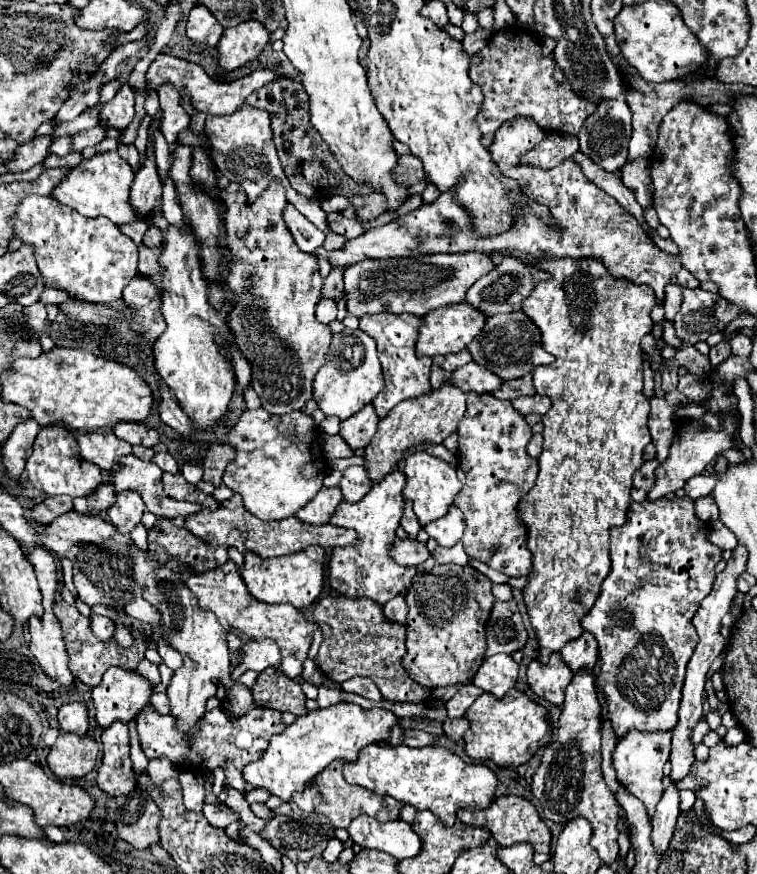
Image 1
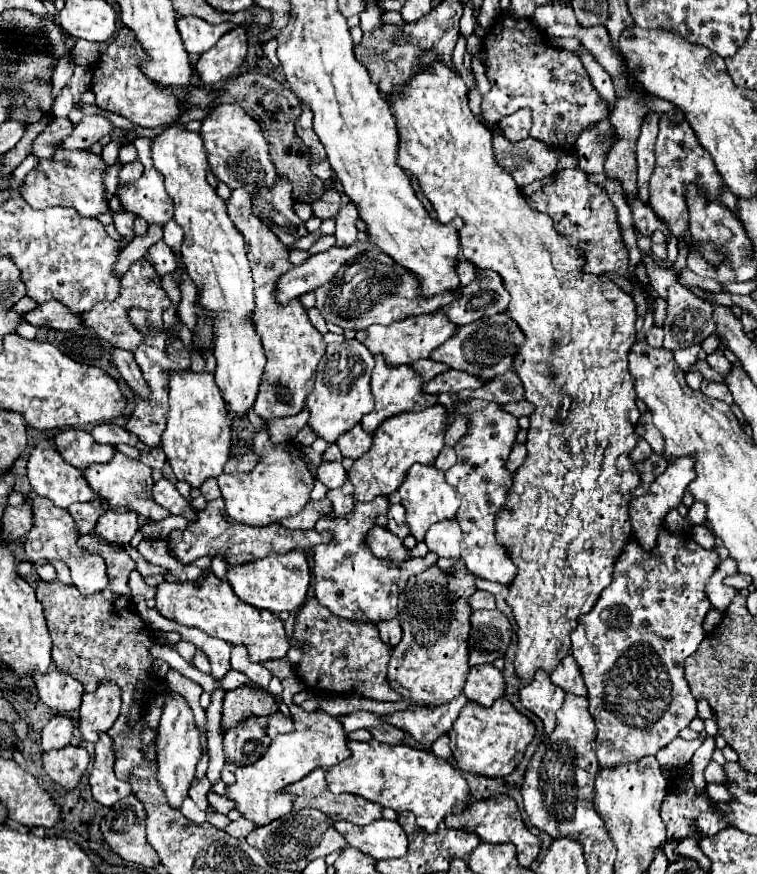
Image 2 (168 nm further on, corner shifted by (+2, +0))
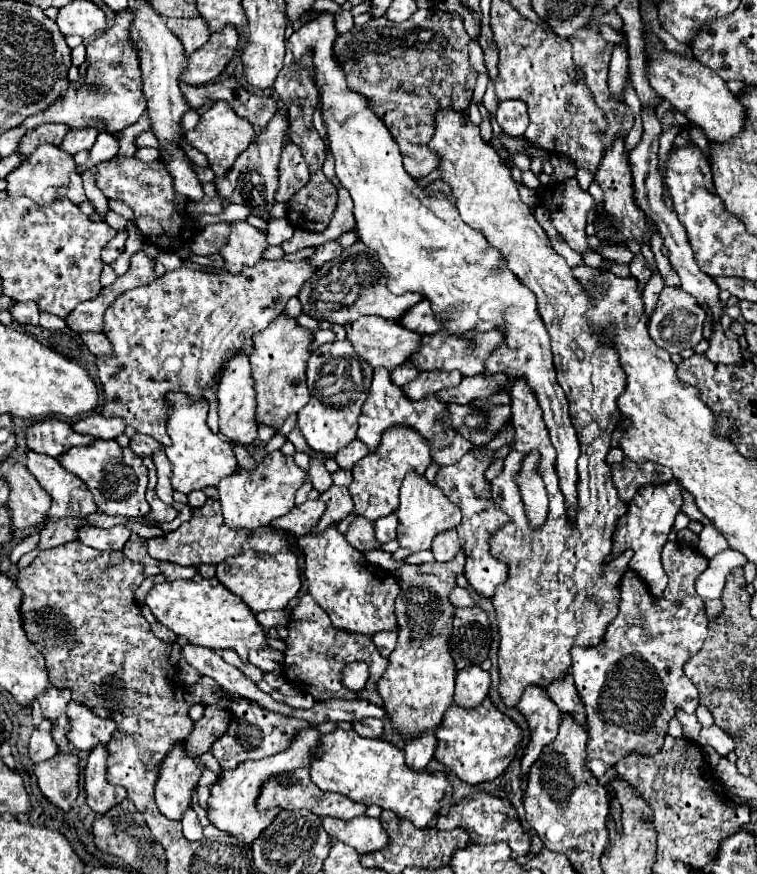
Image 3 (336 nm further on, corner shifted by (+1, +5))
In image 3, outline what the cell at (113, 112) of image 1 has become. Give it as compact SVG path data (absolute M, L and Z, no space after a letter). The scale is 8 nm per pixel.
M93 127L71 129L71 131L65 135L65 139L63 139L63 143L61 143L59 147L65 149L67 153L75 155L75 153L79 153L79 151L91 149L93 143L95 143L95 139L97 139L97 133L99 133L99 131L93 129Z

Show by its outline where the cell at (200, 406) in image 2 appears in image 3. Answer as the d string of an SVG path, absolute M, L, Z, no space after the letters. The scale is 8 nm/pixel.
M173 391L167 395L167 405L169 405L167 433L169 433L173 443L169 447L165 447L163 451L165 451L165 455L173 467L173 475L171 475L173 489L187 495L193 489L217 485L221 481L221 477L227 477L229 473L235 473L239 469L231 445L225 443L221 439L221 435L213 433L207 425L209 401L205 397L193 401L187 393L175 393Z

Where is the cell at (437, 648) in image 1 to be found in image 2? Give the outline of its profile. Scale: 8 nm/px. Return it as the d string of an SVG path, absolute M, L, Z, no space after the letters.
M462 562L448 570L430 566L408 580L398 602L402 640L392 650L388 664L388 682L404 702L434 708L448 704L452 698L462 694L470 670L468 634L472 610L466 610L466 602L476 592L474 582L476 578Z

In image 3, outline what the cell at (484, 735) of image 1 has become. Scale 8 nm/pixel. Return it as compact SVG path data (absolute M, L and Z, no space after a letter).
M485 699L481 707L475 709L465 709L453 703L445 711L441 725L435 729L435 735L437 735L435 757L443 761L461 781L471 785L499 777L507 769L507 765L515 759L517 749L523 741L521 727L511 717L501 713L491 703L491 699Z

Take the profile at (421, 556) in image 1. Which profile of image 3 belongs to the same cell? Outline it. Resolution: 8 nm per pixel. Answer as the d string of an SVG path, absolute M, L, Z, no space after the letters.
M357 517L347 533L345 533L347 541L359 549L359 551L371 551L371 549L379 549L381 543L375 539L375 527L373 527L373 521L365 519L365 517Z

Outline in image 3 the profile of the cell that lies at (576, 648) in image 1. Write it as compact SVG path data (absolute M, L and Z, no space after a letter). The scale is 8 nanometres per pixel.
M565 673L565 677L553 681L547 687L547 693L559 705L559 709L563 713L573 713L577 717L577 721L585 721L585 705L581 703L581 697L577 693L571 673Z

